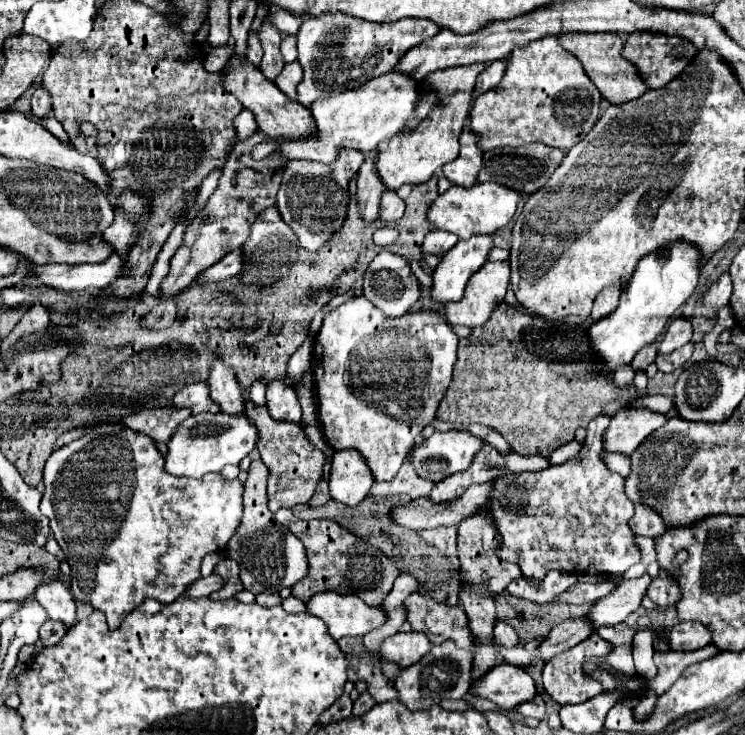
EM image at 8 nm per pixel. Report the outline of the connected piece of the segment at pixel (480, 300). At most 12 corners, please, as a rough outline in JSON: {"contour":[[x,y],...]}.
{"contour":[[486,262],[464,298],[444,306],[450,324],[482,326],[504,300],[510,266]]}

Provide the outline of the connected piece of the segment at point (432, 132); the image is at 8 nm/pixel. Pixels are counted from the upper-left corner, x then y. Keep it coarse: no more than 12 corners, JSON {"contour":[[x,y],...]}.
{"contour":[[454,66],[424,82],[440,94],[412,134],[376,148],[386,188],[428,182],[460,150],[476,76]]}

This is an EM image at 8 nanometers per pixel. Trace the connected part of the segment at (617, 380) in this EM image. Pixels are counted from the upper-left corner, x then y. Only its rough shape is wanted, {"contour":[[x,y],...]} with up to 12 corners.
{"contour":[[632,366],[614,372],[614,384],[620,388],[634,384]]}

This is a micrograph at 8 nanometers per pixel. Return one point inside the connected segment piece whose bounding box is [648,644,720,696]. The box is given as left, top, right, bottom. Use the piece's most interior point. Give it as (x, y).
(670, 665)

